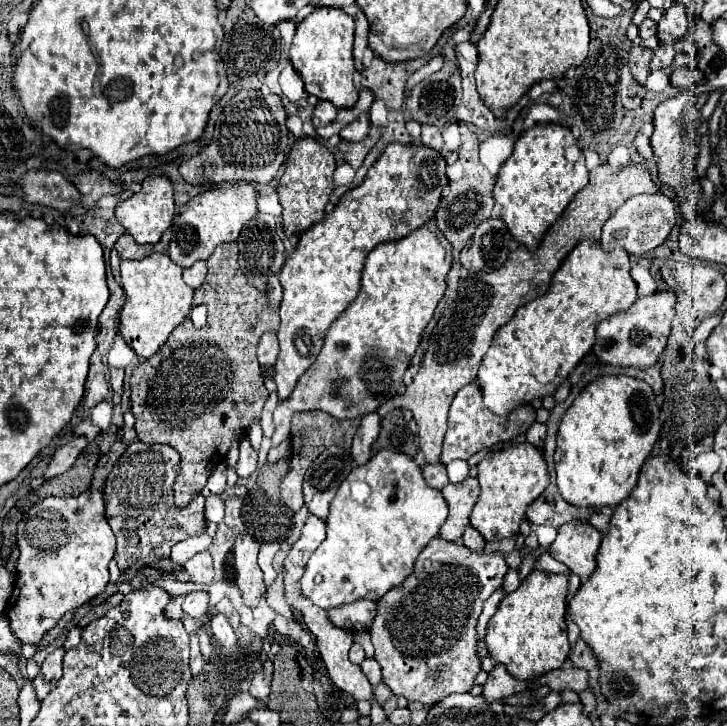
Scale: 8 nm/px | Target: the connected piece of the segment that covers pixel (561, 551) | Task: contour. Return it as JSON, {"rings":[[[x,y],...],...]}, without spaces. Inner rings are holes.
{"rings":[[[568,523],[558,529],[558,537],[548,553],[580,579],[588,579],[596,569],[600,541],[602,535],[590,523]]]}

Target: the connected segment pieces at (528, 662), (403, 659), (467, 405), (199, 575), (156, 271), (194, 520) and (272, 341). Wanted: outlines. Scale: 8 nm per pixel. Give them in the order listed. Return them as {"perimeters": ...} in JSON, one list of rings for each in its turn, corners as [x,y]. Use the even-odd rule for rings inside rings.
{"perimeters":[[[[532,571],[520,587],[506,595],[488,623],[486,649],[488,655],[504,665],[508,673],[520,681],[528,681],[548,671],[560,669],[568,659],[568,627],[566,627],[566,575],[548,575],[542,571]]],[[[440,537],[428,543],[416,561],[414,573],[378,601],[378,615],[370,627],[372,645],[376,649],[374,659],[382,667],[382,681],[394,695],[434,705],[446,695],[470,691],[474,677],[480,671],[480,659],[476,653],[476,621],[482,613],[484,601],[502,587],[506,573],[508,565],[500,553],[476,555],[462,543],[448,543]]],[[[466,385],[462,387],[454,401],[452,401],[452,407],[450,407],[450,415],[448,415],[448,431],[446,431],[446,437],[444,437],[444,449],[442,449],[442,455],[440,455],[440,461],[444,465],[448,465],[450,461],[454,459],[468,459],[472,457],[474,453],[482,451],[482,449],[490,449],[498,443],[508,443],[512,441],[514,437],[522,435],[528,431],[528,427],[534,423],[536,419],[536,413],[530,405],[524,405],[520,407],[522,411],[516,411],[512,413],[512,417],[496,417],[492,415],[484,403],[482,403],[482,395],[480,395],[480,389],[478,385]]],[[[202,551],[202,553],[196,553],[186,565],[184,569],[190,573],[192,581],[194,583],[212,583],[214,579],[214,567],[212,567],[212,555],[208,551]]],[[[152,253],[140,261],[122,261],[120,273],[126,293],[126,303],[120,313],[120,335],[140,359],[150,359],[166,343],[174,327],[190,313],[194,289],[182,281],[182,267],[172,263],[168,255]]],[[[134,441],[112,467],[104,485],[106,519],[112,527],[118,545],[114,559],[120,571],[126,571],[136,561],[152,563],[170,557],[170,549],[188,537],[206,531],[204,497],[196,497],[184,511],[178,511],[172,499],[172,485],[180,471],[180,455],[170,445],[146,445]]],[[[264,333],[258,345],[258,363],[262,367],[272,367],[278,357],[278,339],[276,333]]]]}

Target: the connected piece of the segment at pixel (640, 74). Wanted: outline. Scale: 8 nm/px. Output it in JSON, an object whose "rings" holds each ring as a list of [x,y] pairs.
{"rings":[[[632,45],[630,53],[628,53],[628,65],[630,65],[630,73],[636,79],[636,83],[644,85],[648,73],[650,73],[650,61],[652,61],[652,51],[640,45]]]}

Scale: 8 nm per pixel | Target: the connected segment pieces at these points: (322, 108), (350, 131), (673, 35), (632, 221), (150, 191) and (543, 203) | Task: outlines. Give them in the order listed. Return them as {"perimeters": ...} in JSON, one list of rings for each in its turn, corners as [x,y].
{"perimeters":[[[[320,101],[320,103],[316,105],[316,109],[314,109],[314,115],[312,115],[312,123],[314,123],[314,127],[332,123],[332,119],[336,117],[336,113],[338,113],[338,109],[336,109],[332,103],[328,103],[328,101]]],[[[360,115],[356,121],[352,121],[350,125],[346,125],[342,131],[340,131],[340,137],[344,141],[362,141],[370,131],[370,121],[368,121],[368,115]]],[[[674,3],[658,21],[656,37],[660,43],[676,43],[684,35],[688,35],[688,29],[690,29],[688,9],[682,3]]],[[[654,193],[654,195],[636,195],[628,199],[602,227],[602,237],[600,245],[604,251],[612,251],[616,247],[622,247],[628,255],[642,257],[644,253],[656,249],[666,241],[670,235],[672,227],[676,223],[676,207],[674,201],[664,195],[664,193]]],[[[148,177],[142,183],[140,193],[124,199],[116,205],[114,215],[118,223],[134,237],[136,243],[158,243],[162,233],[170,229],[174,219],[174,197],[172,197],[172,183],[166,177]]],[[[556,123],[534,125],[518,137],[510,159],[502,165],[494,185],[494,199],[500,205],[500,219],[506,223],[512,237],[534,251],[548,227],[564,213],[568,203],[586,187],[586,183],[585,157],[570,129]]]]}

